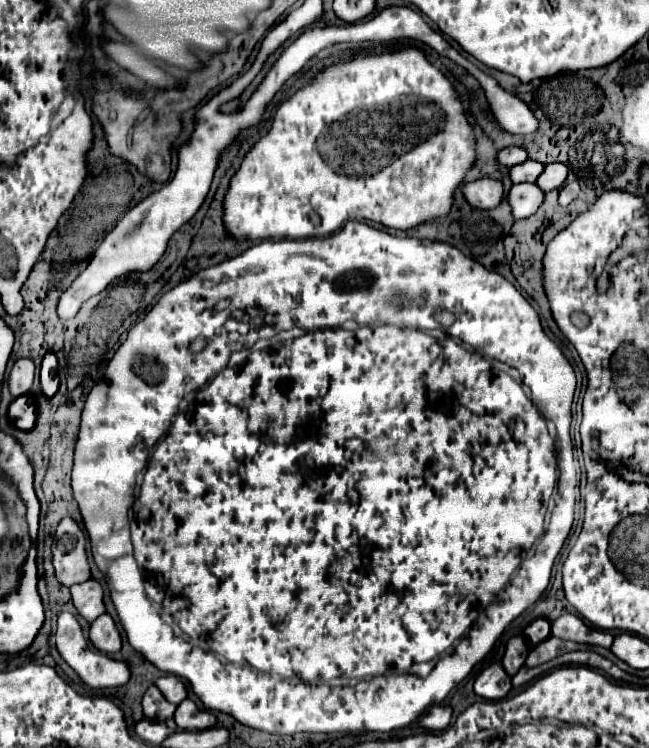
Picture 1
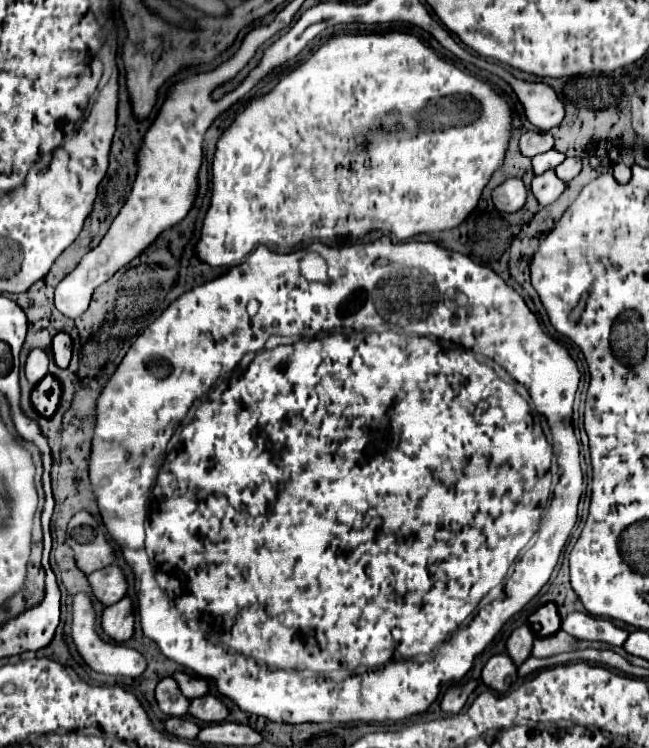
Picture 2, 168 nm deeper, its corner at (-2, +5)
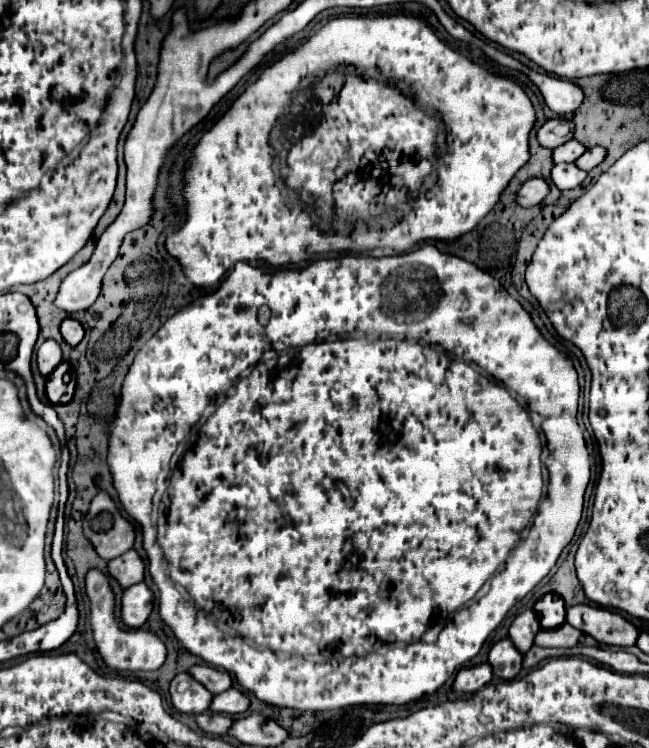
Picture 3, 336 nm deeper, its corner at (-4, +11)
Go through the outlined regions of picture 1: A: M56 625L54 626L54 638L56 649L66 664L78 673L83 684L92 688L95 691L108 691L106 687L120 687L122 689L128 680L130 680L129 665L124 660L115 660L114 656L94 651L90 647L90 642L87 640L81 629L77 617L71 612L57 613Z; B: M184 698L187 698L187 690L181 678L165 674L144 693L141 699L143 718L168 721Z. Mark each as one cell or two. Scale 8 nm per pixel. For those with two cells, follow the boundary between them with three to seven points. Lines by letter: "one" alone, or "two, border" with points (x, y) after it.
A: one
B: two, border (153, 686), (170, 702), (177, 705)

